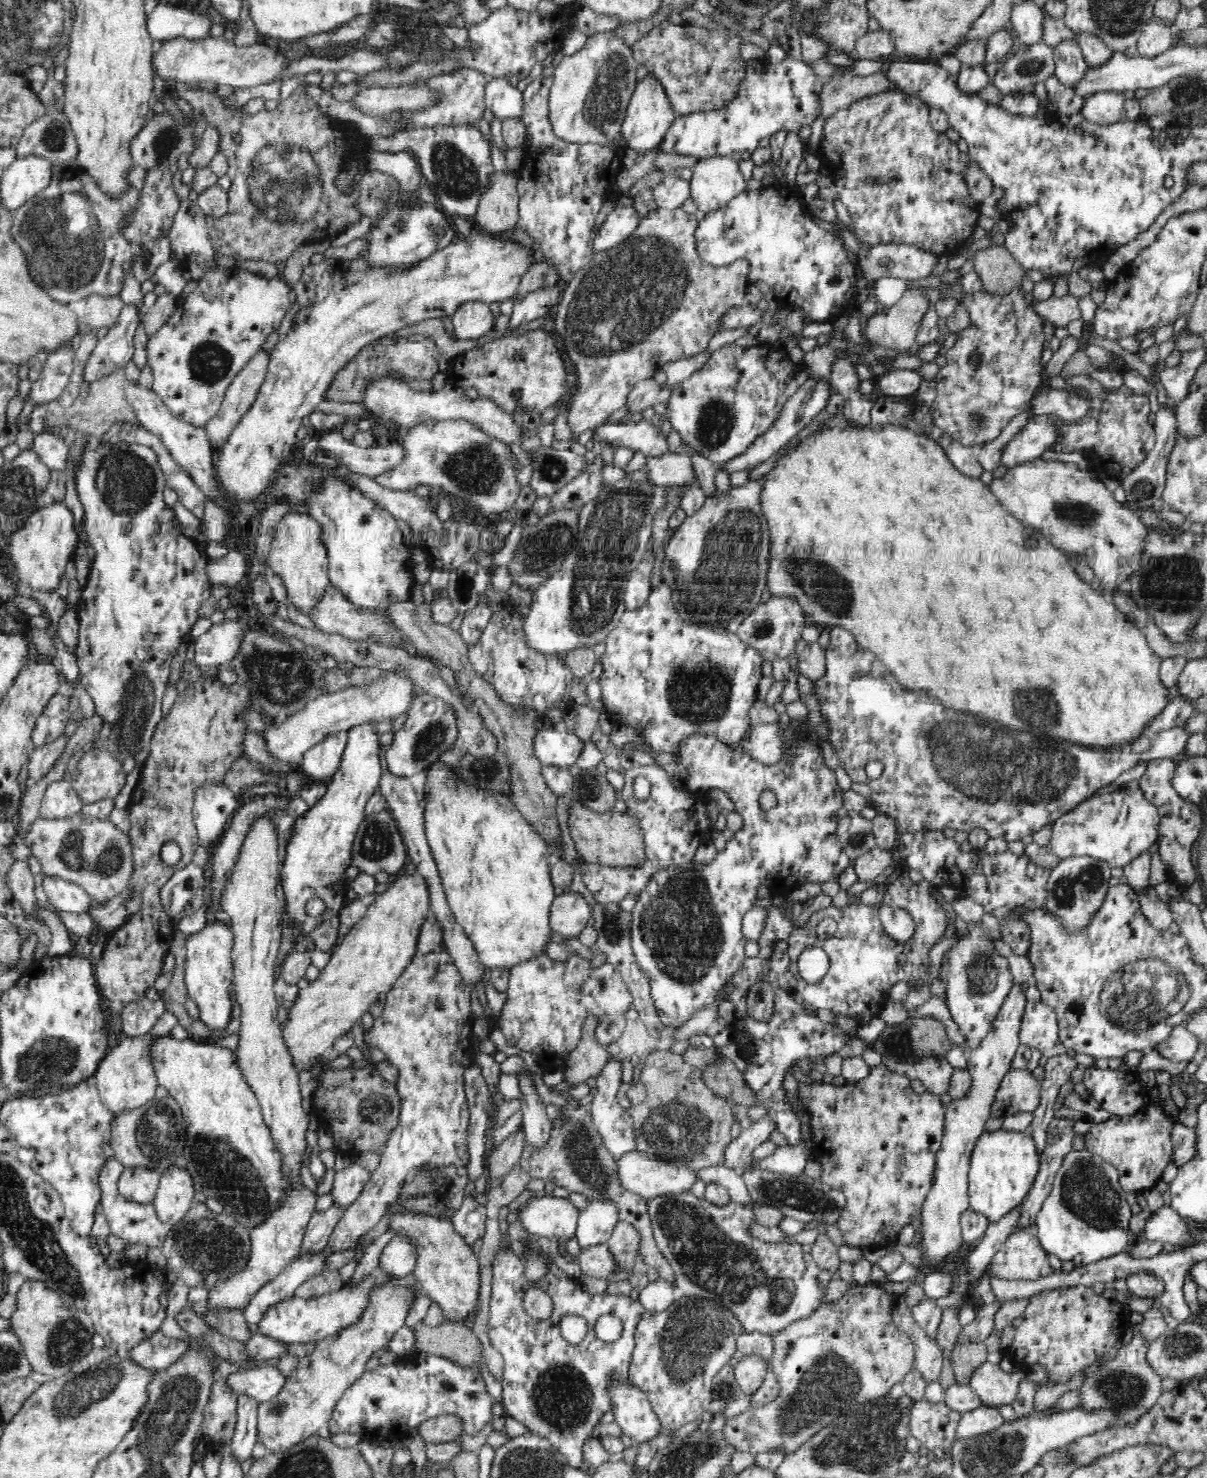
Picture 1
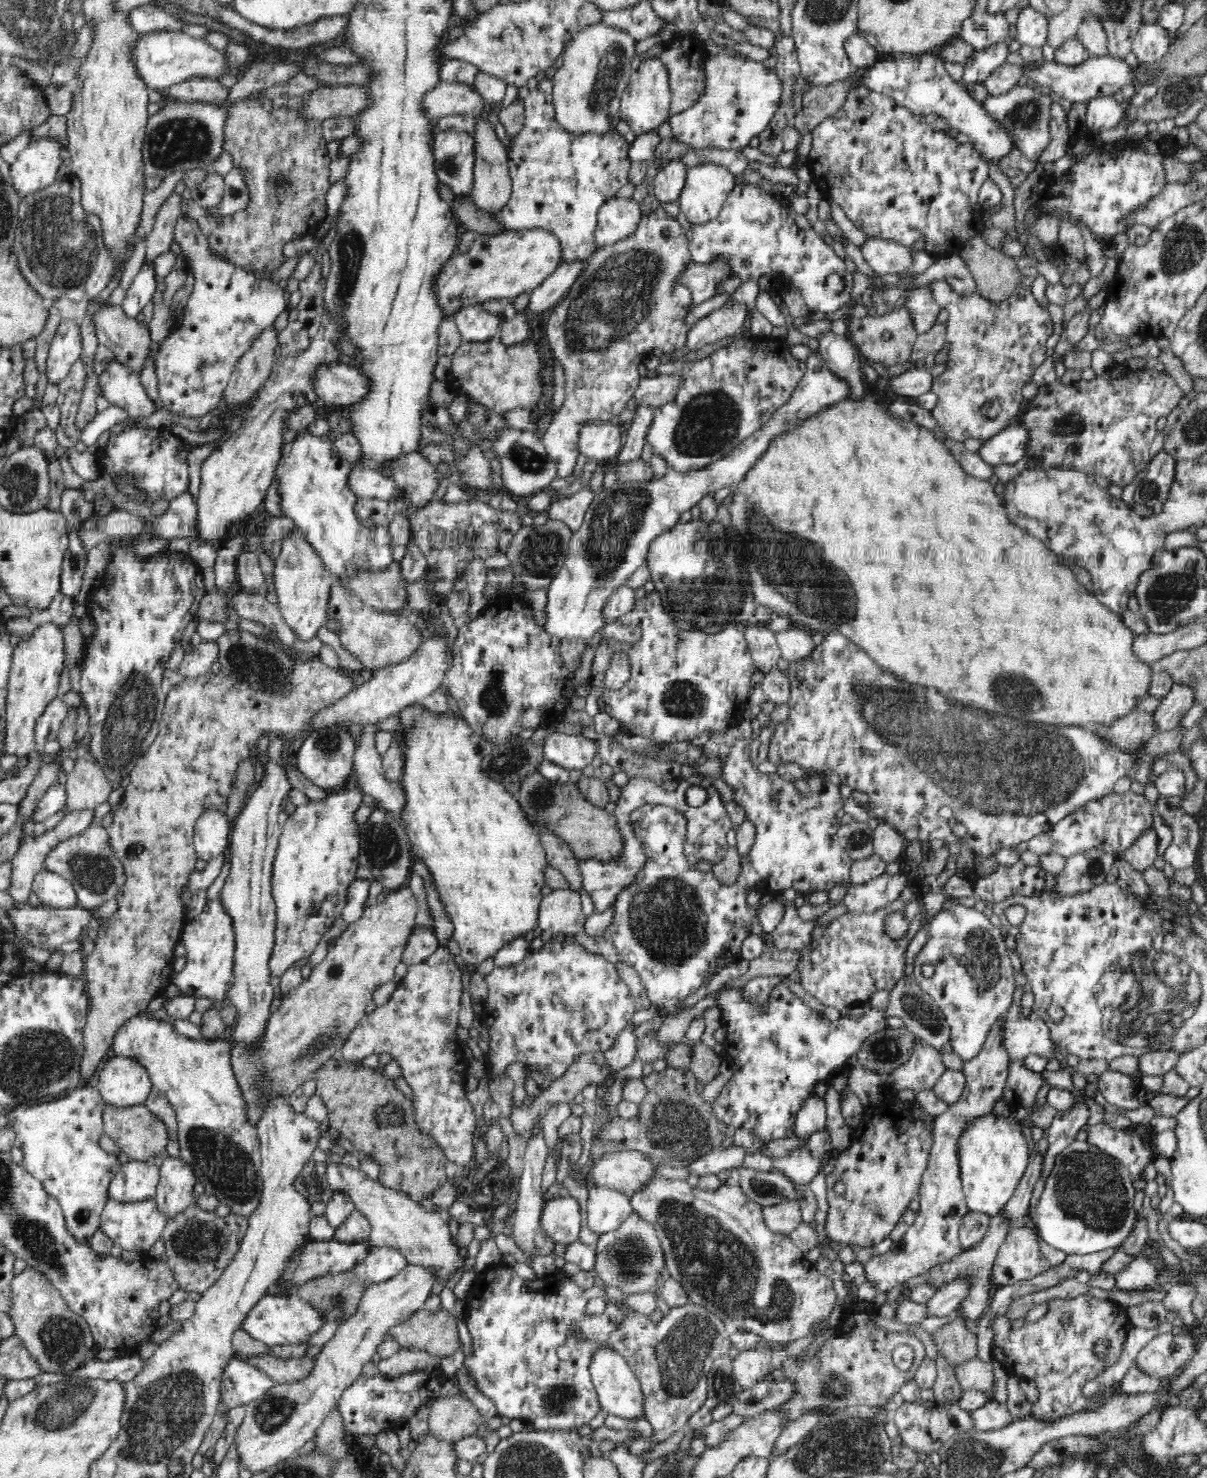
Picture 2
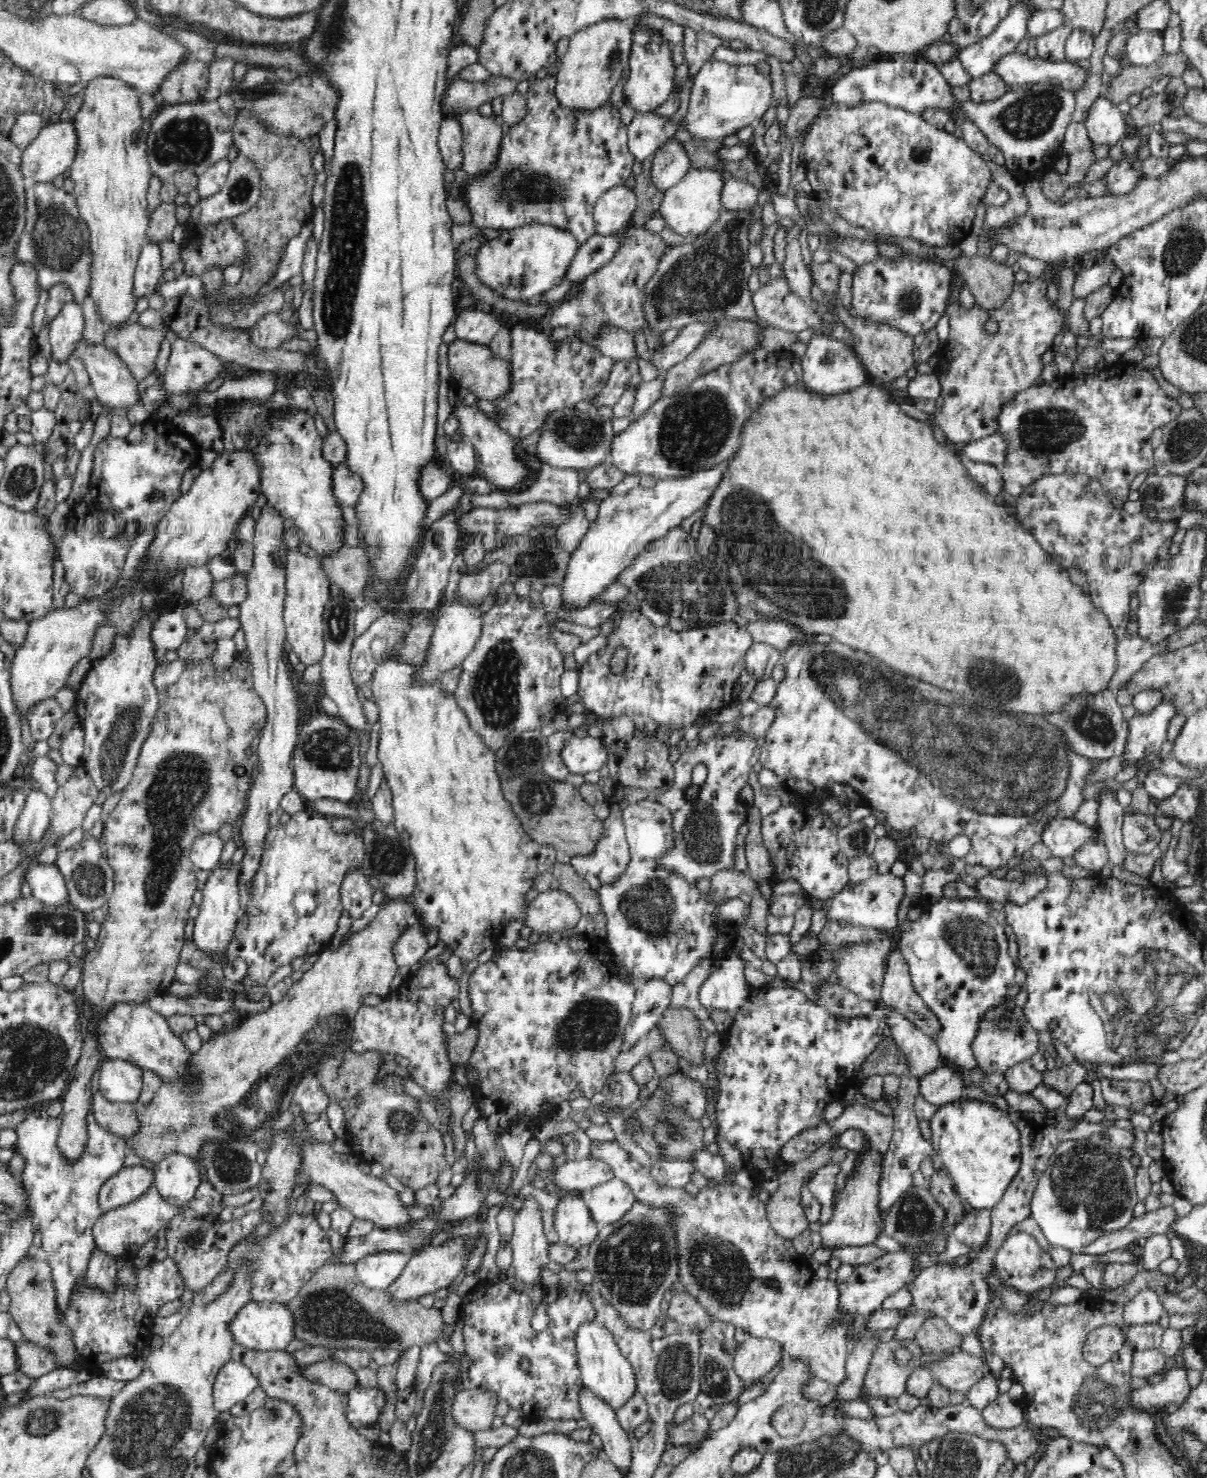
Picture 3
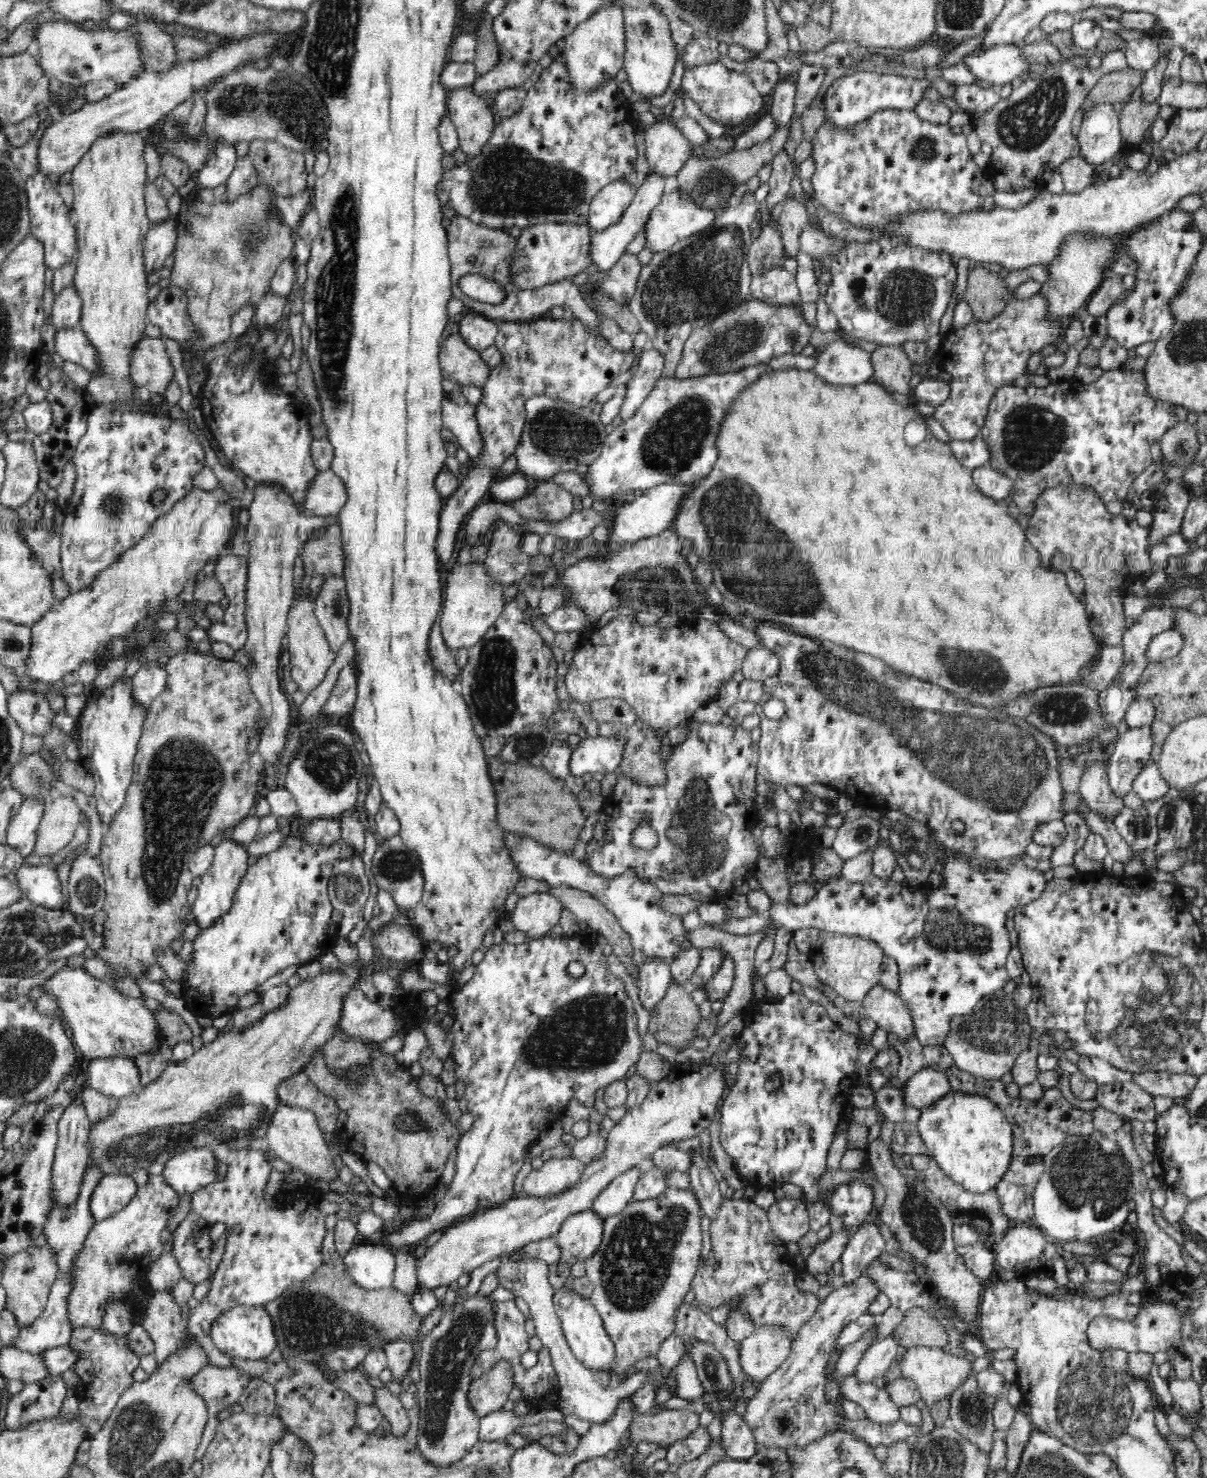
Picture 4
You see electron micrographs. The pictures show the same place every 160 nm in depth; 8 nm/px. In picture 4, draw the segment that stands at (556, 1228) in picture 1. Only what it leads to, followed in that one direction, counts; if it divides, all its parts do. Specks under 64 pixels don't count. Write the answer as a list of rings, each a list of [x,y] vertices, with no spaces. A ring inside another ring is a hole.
[[[592,1208],[571,1214],[564,1219],[554,1237],[566,1254],[585,1261],[601,1243],[603,1218]]]

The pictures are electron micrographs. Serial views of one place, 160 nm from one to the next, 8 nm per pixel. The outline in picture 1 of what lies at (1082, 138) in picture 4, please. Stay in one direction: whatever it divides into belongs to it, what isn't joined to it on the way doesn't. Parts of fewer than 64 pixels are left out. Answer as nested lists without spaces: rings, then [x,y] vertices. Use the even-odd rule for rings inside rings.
[[[1107,90],[1086,95],[1081,106],[1082,118],[1091,123],[1109,125],[1122,121],[1125,97],[1123,93]]]

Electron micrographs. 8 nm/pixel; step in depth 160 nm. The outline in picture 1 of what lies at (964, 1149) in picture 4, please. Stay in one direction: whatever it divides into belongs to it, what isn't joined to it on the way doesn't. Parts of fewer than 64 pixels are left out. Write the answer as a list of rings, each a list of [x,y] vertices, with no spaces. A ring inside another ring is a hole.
[[[999,1129],[984,1132],[978,1138],[970,1158],[969,1203],[990,1223],[1002,1220],[1018,1208],[1028,1196],[1040,1172],[1040,1150],[1032,1131],[1012,1132]]]

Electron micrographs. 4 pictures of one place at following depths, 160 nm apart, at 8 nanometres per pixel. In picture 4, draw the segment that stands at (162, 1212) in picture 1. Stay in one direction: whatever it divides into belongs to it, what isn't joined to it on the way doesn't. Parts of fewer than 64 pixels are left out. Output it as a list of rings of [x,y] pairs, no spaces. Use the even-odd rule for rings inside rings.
[[[210,1146],[201,1149],[186,1149],[182,1154],[169,1158],[164,1163],[161,1177],[178,1196],[190,1196],[215,1181],[216,1166],[220,1166],[220,1162],[212,1154]]]

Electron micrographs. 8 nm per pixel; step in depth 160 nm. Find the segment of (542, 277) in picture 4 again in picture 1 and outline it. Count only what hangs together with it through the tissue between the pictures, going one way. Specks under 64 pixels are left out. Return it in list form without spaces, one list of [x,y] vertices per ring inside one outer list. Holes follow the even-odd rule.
[[[479,230],[470,232],[467,238],[457,237],[448,246],[436,250],[430,256],[416,261],[411,265],[391,267],[386,265],[378,265],[376,263],[366,264],[363,267],[361,259],[347,259],[347,258],[331,258],[325,259],[316,265],[306,265],[303,268],[303,273],[300,280],[293,286],[296,292],[296,300],[291,305],[290,310],[286,313],[284,320],[280,328],[278,328],[278,340],[276,346],[271,350],[270,362],[268,363],[267,372],[264,382],[261,382],[262,387],[258,392],[254,405],[249,409],[249,412],[242,416],[242,421],[238,424],[238,427],[233,431],[233,436],[228,440],[228,443],[216,453],[216,470],[218,473],[218,479],[222,481],[222,491],[225,492],[227,500],[232,505],[239,502],[250,502],[250,499],[262,494],[262,491],[268,486],[269,480],[272,478],[279,463],[290,459],[293,454],[293,447],[297,444],[296,432],[301,427],[301,422],[304,416],[310,415],[316,412],[318,405],[325,400],[326,390],[330,387],[334,376],[342,370],[346,363],[350,362],[354,355],[367,344],[370,344],[373,340],[390,334],[395,330],[400,330],[405,326],[410,326],[414,322],[428,319],[441,319],[443,316],[452,316],[457,306],[470,301],[480,302],[504,302],[514,296],[519,287],[521,276],[527,271],[528,265],[538,256],[538,250],[536,247],[533,249],[526,246],[522,246],[520,243],[514,243],[513,241],[506,241],[498,237],[494,237],[490,234],[483,234]]]

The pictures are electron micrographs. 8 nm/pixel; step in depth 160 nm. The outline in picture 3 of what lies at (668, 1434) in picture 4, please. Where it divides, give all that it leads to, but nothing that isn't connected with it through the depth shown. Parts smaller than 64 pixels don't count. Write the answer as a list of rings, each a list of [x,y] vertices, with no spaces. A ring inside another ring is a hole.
[[[694,1413],[690,1418],[680,1424],[672,1422],[669,1432],[669,1441],[675,1446],[689,1446],[708,1440],[712,1434],[712,1421],[699,1413]]]

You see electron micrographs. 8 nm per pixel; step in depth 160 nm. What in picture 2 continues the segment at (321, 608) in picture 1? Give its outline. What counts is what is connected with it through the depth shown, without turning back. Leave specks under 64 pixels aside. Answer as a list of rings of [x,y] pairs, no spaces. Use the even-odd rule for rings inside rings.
[[[336,580],[331,586],[329,603],[327,604],[327,618],[335,624],[342,647],[352,653],[365,666],[366,673],[380,667],[395,665],[408,660],[422,644],[420,632],[406,620],[396,618],[390,613],[379,611],[376,607],[362,601],[345,582]]]

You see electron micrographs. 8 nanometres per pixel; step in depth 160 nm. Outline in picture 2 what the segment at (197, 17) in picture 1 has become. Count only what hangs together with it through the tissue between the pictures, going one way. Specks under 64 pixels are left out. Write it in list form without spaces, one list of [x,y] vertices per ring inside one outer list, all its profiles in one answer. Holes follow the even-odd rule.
[[[155,4],[134,8],[130,14],[134,29],[141,36],[161,31],[182,31],[188,26],[186,20],[182,20],[182,18],[178,20],[178,18],[170,16],[168,12],[164,12],[162,7]]]

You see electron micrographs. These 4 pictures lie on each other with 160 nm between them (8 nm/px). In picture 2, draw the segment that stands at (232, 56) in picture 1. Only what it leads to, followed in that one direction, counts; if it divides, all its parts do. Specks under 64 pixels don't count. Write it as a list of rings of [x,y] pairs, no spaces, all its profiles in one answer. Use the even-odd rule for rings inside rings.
[[[161,31],[138,38],[137,49],[134,50],[134,61],[150,90],[161,91],[190,78],[219,80],[224,76],[234,76],[240,80],[250,70],[252,60],[246,59],[243,63],[234,64],[228,57],[231,50],[218,50],[208,40],[204,40],[204,37],[194,38],[181,31]]]

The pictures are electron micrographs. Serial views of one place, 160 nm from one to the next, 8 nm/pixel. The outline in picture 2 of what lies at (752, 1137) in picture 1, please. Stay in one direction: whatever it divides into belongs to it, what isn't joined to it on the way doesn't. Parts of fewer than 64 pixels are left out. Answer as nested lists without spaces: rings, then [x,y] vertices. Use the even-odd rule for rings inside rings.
[[[730,1144],[726,1148],[715,1148],[712,1152],[706,1154],[706,1156],[702,1156],[694,1164],[690,1164],[689,1170],[692,1174],[698,1174],[698,1176],[708,1174],[718,1175],[720,1172],[724,1172],[724,1170],[741,1167],[744,1158],[746,1158],[746,1148]]]

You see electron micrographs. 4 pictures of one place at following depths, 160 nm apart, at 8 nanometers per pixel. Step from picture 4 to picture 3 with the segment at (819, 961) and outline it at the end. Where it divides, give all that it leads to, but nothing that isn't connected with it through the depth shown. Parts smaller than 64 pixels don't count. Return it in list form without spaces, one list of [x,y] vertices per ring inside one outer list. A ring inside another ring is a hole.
[[[889,939],[870,942],[854,949],[840,950],[838,973],[842,978],[843,987],[864,1000],[881,999],[884,958],[890,946]]]

